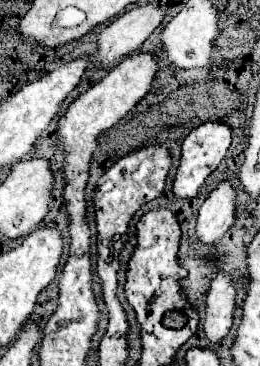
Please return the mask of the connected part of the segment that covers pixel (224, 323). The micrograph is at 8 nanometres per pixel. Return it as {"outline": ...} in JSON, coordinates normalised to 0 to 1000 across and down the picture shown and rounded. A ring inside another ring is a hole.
{"outline":[[[842,743],[788,803],[788,880],[781,913],[812,940],[835,940],[873,918],[896,885],[896,842],[904,842],[904,787],[888,760],[865,743]]]}

